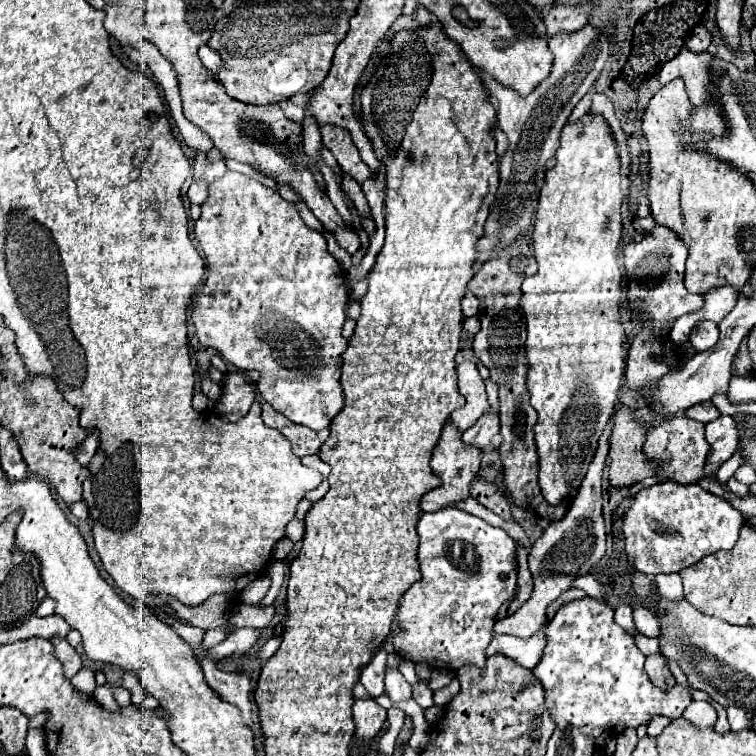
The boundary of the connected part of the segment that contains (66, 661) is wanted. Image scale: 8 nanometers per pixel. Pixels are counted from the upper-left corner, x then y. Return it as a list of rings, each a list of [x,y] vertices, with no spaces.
[[[51,637],[49,639],[53,649],[55,649],[55,657],[63,663],[63,671],[67,679],[73,679],[73,675],[81,669],[81,659],[77,655],[77,651],[67,643],[65,637]]]

